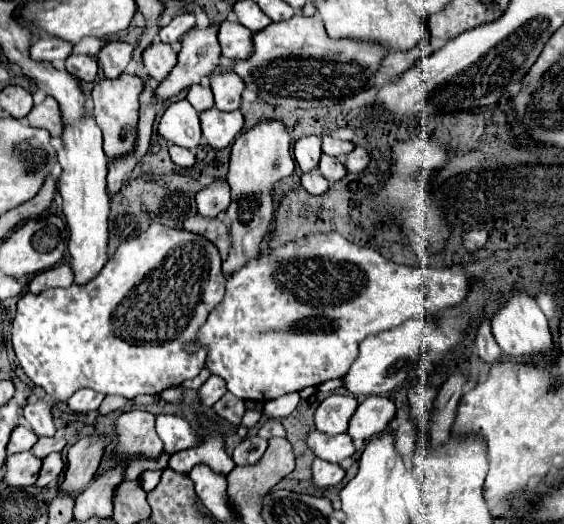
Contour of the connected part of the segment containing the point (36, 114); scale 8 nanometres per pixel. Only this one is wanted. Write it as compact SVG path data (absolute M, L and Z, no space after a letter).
M47 97L41 105L35 105L29 111L27 119L29 119L29 125L39 127L39 129L47 129L51 133L51 137L59 137L65 129L59 103L53 97Z

